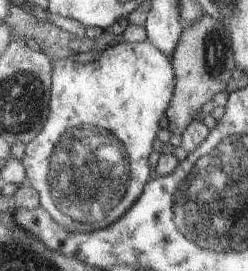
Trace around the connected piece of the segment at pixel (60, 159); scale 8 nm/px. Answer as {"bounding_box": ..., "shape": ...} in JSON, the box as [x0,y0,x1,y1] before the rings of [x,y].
{"bounding_box":[21,40,176,233],"shape":[[[146,40],[142,42],[124,42],[105,48],[99,58],[83,64],[75,62],[68,57],[67,59],[52,60],[52,84],[51,99],[49,100],[49,115],[44,122],[42,130],[34,136],[29,143],[25,143],[24,157],[21,158],[25,165],[27,178],[26,181],[34,190],[38,191],[41,198],[41,206],[49,212],[58,224],[61,224],[70,232],[87,233],[106,228],[109,224],[116,223],[130,207],[140,198],[144,184],[150,178],[150,166],[148,166],[148,156],[152,154],[152,144],[156,140],[156,134],[160,130],[160,120],[169,108],[173,100],[173,92],[176,90],[176,74],[173,71],[172,57],[163,53],[154,43]]]}

